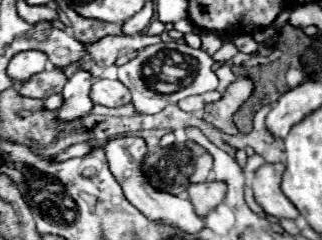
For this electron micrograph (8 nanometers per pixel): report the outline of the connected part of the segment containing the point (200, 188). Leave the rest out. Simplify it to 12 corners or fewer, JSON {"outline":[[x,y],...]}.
{"outline":[[225,181],[189,185],[189,199],[199,217],[217,207]]}

